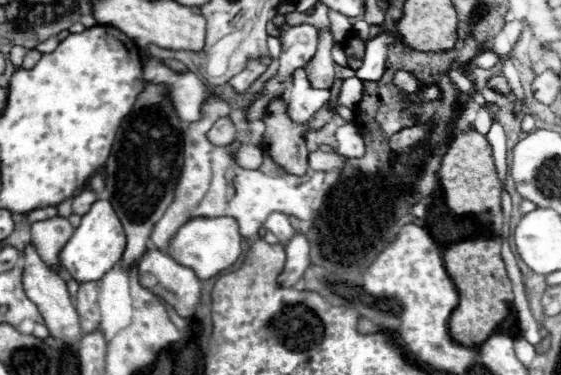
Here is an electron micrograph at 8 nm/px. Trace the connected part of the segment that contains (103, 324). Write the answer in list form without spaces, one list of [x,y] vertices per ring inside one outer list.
[[[119,262],[109,272],[107,272],[105,274],[105,276],[103,276],[100,280],[92,281],[92,282],[99,282],[99,294],[97,294],[97,308],[99,308],[99,326],[97,326],[97,328],[94,329],[94,331],[91,331],[91,332],[95,332],[95,330],[99,330],[99,328],[105,328],[105,340],[107,340],[107,346],[109,346],[109,342],[111,342],[111,338],[113,338],[113,336],[115,336],[115,334],[117,334],[117,332],[119,332],[119,330],[121,330],[121,328],[127,328],[127,326],[129,326],[129,324],[131,324],[131,322],[133,322],[133,296],[131,296],[131,278],[129,278],[129,272],[131,272],[131,267],[126,267],[122,264],[122,262]]]

